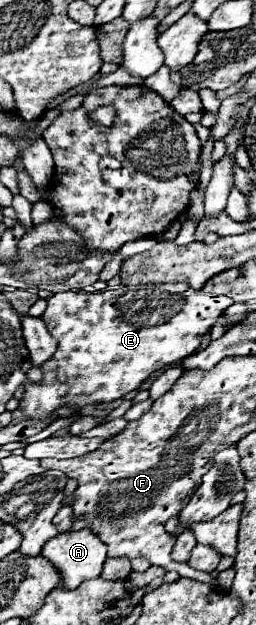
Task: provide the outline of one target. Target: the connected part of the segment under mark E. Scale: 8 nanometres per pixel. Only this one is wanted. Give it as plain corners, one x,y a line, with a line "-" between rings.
164,283
164,285
146,285
146,287
126,287
116,285
104,293
86,293
86,291
66,291
56,293
46,299
48,307
42,319
48,325
50,335
58,341
56,353
40,365
42,379
38,383
28,381
24,385
24,397
20,401
20,411
34,421
54,419
60,407
70,407
80,411
88,405
108,405
116,399
122,399
132,389
138,389
140,383
150,377
154,371
174,365
184,357
192,355
202,341
202,335
208,333
222,311
232,305
230,297
224,295
206,295
194,291
182,283

